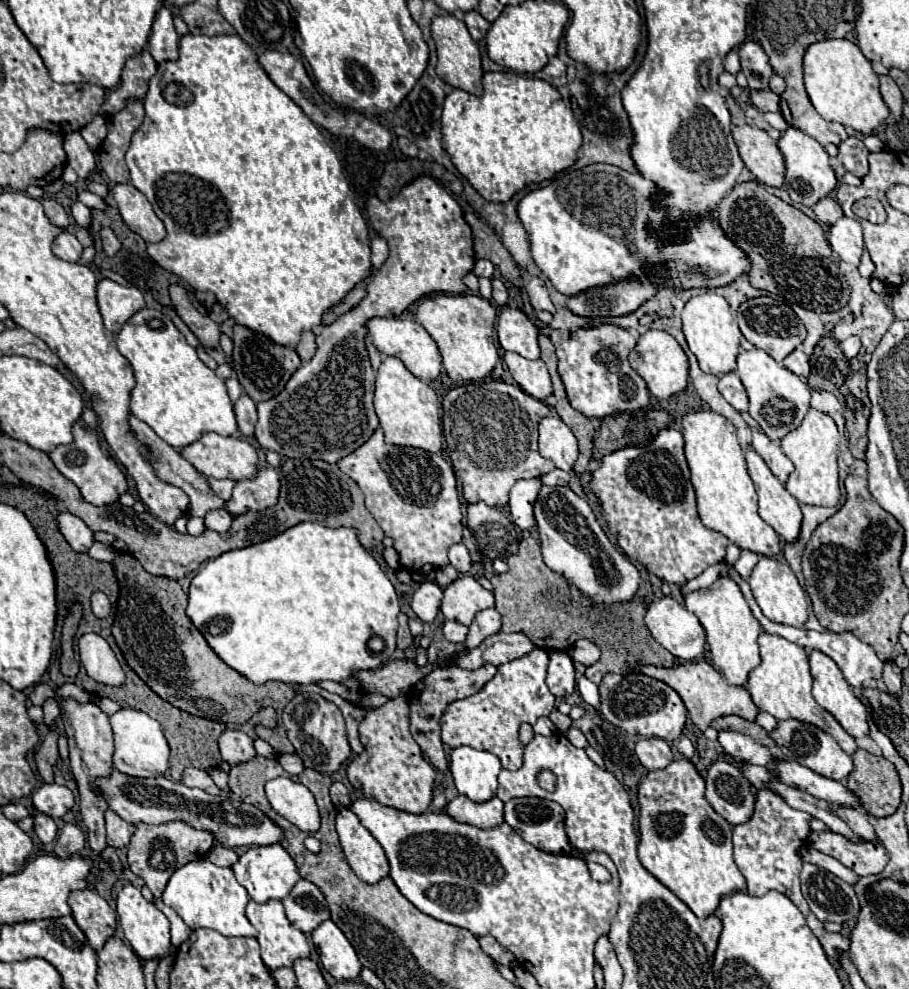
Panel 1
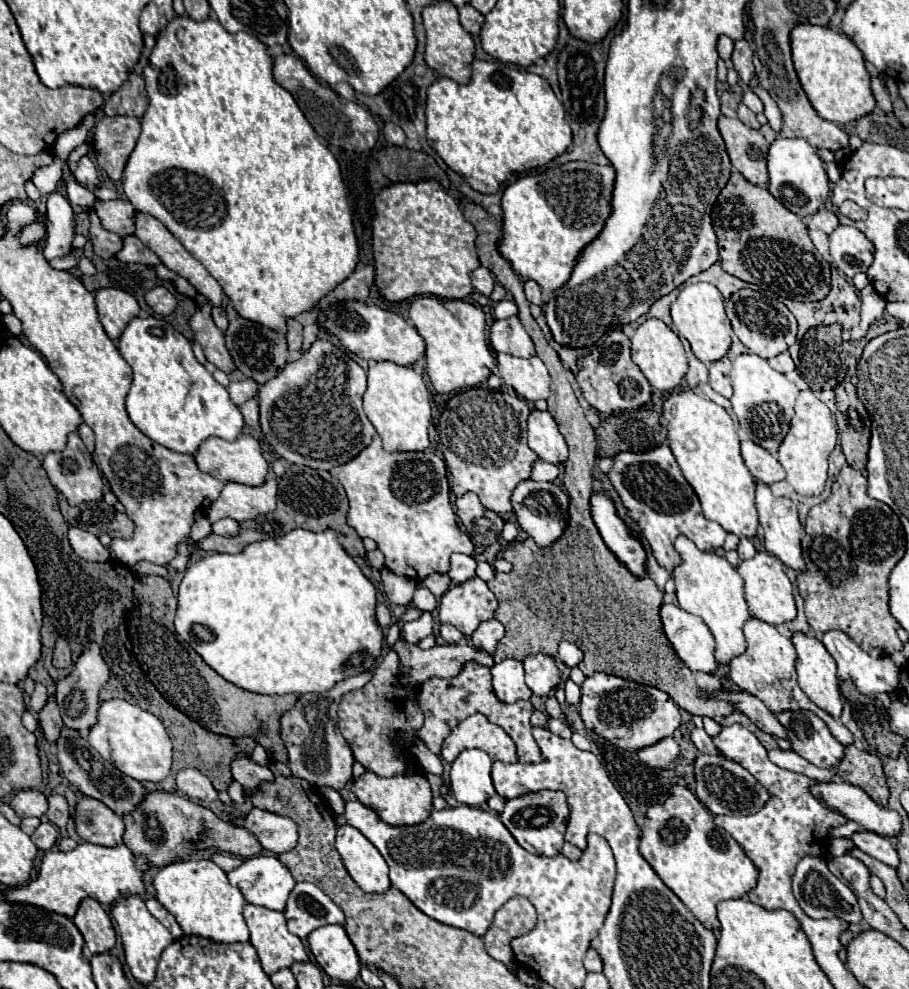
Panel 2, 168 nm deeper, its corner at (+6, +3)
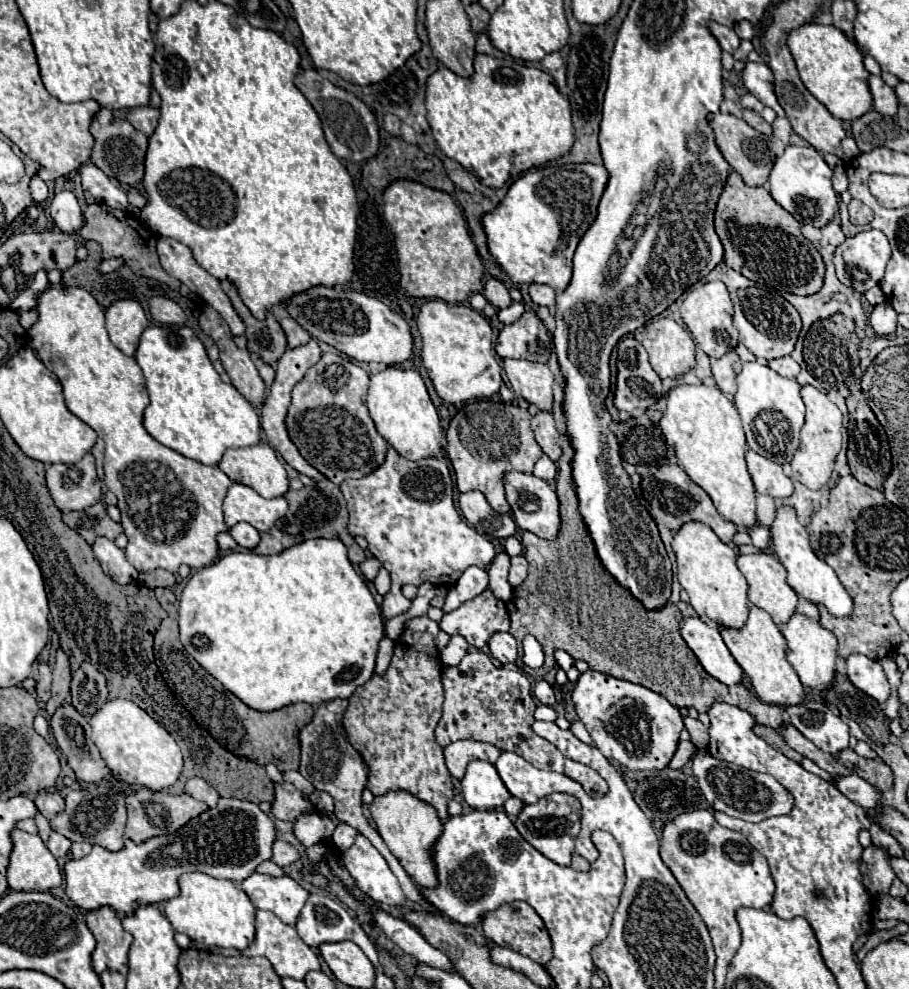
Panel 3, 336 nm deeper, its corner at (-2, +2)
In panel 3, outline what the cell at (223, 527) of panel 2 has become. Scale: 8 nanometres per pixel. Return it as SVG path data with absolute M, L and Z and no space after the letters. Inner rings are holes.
M236 523L228 533L234 537L234 541L240 547L246 547L246 549L256 547L260 541L260 533L250 523Z

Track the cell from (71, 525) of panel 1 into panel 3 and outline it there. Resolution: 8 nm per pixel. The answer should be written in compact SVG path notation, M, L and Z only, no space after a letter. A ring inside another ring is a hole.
M98 537L92 543L92 551L94 551L96 559L100 561L102 571L106 571L106 575L110 575L116 583L126 585L126 583L138 579L138 571L126 561L124 551L118 549L114 545L114 541L110 541L106 537Z

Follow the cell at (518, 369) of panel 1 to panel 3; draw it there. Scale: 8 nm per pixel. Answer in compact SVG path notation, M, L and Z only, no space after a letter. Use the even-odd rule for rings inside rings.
M504 359L502 363L514 393L522 395L528 403L542 411L552 409L552 387L554 375L546 363L532 363L524 359Z

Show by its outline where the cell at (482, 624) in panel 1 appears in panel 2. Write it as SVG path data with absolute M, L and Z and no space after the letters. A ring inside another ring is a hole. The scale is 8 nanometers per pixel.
M490 620L490 622L482 622L482 626L478 626L478 630L472 634L472 644L478 650L484 650L488 654L494 654L498 640L504 636L504 626L498 620Z

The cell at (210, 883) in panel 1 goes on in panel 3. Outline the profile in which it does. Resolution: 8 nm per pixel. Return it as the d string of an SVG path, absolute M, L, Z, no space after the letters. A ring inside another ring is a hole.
M186 873L178 879L180 895L166 901L166 917L172 927L186 933L192 941L208 947L234 947L246 949L254 941L254 915L256 907L248 895L230 879L216 879L202 873Z

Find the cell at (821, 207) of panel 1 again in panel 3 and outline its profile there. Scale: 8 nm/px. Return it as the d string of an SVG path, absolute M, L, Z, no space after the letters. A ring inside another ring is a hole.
M830 221L826 227L821 228L822 238L820 244L822 246L826 245L840 245L844 241L844 233L840 229L840 225L836 221Z

